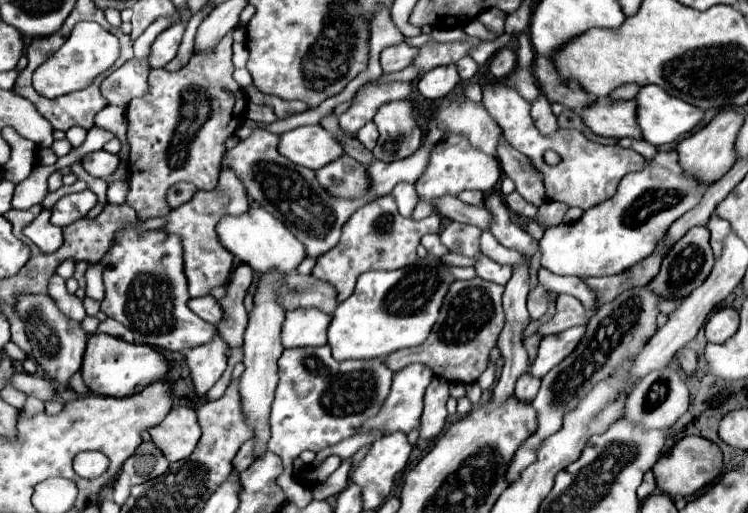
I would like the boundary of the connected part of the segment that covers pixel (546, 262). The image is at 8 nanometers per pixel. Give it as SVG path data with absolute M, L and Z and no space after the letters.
M657 151L657 155L651 161L647 161L641 171L623 177L617 193L611 199L587 209L581 215L581 219L573 223L549 227L541 239L541 253L543 253L541 265L553 271L555 275L575 275L579 279L623 273L641 259L645 259L647 255L651 255L655 251L657 241L663 237L669 225L689 209L693 209L707 189L709 185L701 185L695 177L685 175L685 171L679 167L677 151Z

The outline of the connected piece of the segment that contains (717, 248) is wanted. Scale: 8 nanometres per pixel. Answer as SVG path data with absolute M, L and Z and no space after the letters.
M711 215L709 223L707 223L709 231L711 231L711 247L713 247L713 253L715 255L721 255L721 243L725 241L725 235L731 233L731 227L725 219L721 219L719 215Z

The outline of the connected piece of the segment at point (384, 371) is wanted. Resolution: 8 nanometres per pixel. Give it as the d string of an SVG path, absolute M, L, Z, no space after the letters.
M329 345L285 349L279 359L279 385L275 389L275 399L271 405L271 417L269 417L271 437L267 449L277 453L283 459L283 465L291 465L293 459L299 457L305 449L319 452L355 435L363 427L363 423L373 415L377 415L377 411L385 403L391 387L391 377L393 371L385 367L383 359L335 361L331 357Z

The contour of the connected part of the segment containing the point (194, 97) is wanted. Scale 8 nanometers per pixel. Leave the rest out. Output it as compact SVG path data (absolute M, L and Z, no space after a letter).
M229 31L229 35L223 37L223 41L215 47L215 51L213 51L209 57L193 55L191 61L189 61L183 69L179 69L179 71L175 71L175 73L169 73L169 71L165 71L165 69L153 69L153 71L149 73L149 91L147 91L147 95L143 95L143 97L139 97L139 99L133 99L133 101L129 103L129 107L127 107L127 123L129 123L127 139L129 139L129 145L131 145L131 153L129 153L129 193L127 193L127 205L131 205L131 207L137 211L137 215L139 215L141 219L167 215L167 213L171 211L169 205L167 205L167 201L165 201L167 191L169 191L171 185L175 185L175 183L179 183L179 181L191 181L197 189L205 189L205 191L211 191L211 189L217 185L217 179L219 179L219 173L221 173L221 161L223 161L223 155L225 155L223 141L225 141L229 135L233 135L233 131L237 129L237 125L241 125L241 121L245 119L245 105L247 105L241 87L239 87L239 85L233 81L233 77L231 77L231 73L233 73L233 61L231 61L231 57L233 57L231 43L233 43L233 41L231 41L231 35L233 35L233 31Z

